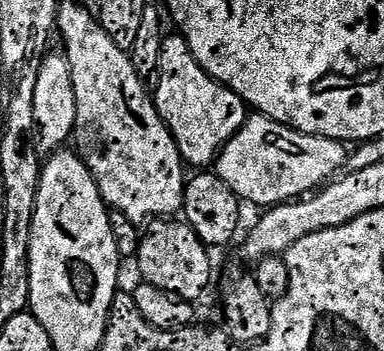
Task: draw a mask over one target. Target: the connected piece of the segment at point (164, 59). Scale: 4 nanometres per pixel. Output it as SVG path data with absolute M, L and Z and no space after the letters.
M174 35L160 40L159 63L157 66L157 78L155 89L153 85L153 96L155 106L161 115L161 119L167 124L167 130L173 135L173 139L179 148L184 162L188 166L211 167L216 164L219 152L226 146L233 135L237 135L239 128L245 124L249 116L249 107L229 87L225 87L220 81L214 81L212 77L203 70L203 66L193 55L189 43L182 35Z

